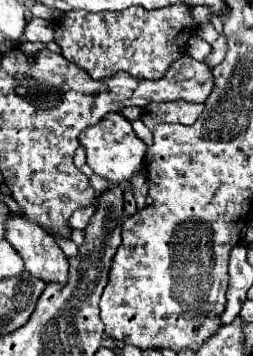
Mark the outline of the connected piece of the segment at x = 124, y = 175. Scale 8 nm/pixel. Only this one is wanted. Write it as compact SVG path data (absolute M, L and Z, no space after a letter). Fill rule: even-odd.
M107 113L97 125L87 127L79 141L87 151L87 165L95 175L107 179L111 185L129 183L137 173L143 173L147 145L133 133L131 123L121 113Z

